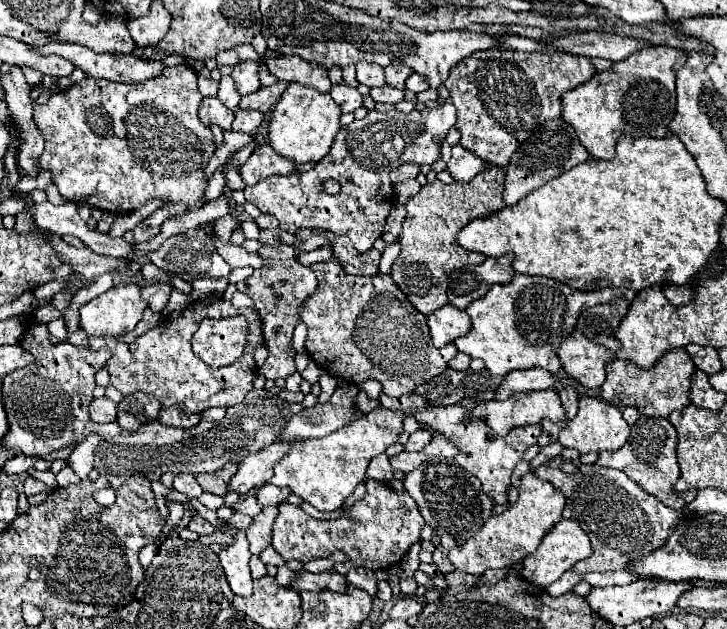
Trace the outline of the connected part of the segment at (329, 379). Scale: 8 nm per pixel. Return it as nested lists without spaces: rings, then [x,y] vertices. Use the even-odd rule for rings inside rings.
[[[324,372],[318,379],[321,387],[321,393],[318,396],[319,403],[325,403],[328,401],[329,397],[333,394],[337,387],[337,378],[330,376],[328,373]]]

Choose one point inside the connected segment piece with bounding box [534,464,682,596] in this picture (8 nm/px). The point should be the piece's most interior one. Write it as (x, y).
(624, 522)

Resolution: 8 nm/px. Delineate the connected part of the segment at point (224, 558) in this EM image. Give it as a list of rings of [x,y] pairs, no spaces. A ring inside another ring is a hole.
[[[244,530],[234,536],[234,544],[230,544],[228,548],[224,548],[218,554],[226,580],[232,588],[232,592],[238,596],[250,596],[250,592],[252,592],[252,576],[250,576],[250,568],[248,568],[250,556],[252,554],[250,554],[250,546],[248,546]]]

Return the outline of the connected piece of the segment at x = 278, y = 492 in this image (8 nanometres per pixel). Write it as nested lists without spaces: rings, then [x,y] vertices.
[[[264,484],[258,492],[256,492],[256,498],[262,506],[268,506],[268,504],[282,504],[286,498],[290,496],[290,488],[278,488],[274,484]]]

